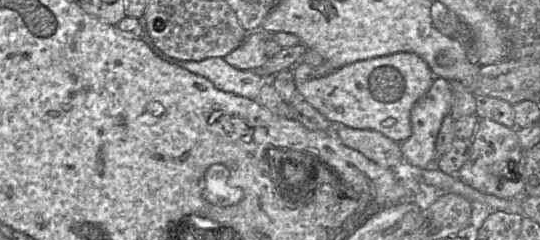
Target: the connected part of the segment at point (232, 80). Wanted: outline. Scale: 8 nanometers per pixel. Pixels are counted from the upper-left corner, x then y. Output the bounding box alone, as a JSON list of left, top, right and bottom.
[138,18,271,101]

